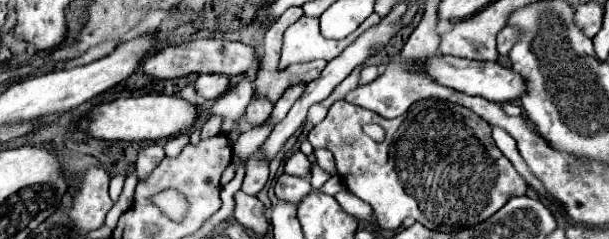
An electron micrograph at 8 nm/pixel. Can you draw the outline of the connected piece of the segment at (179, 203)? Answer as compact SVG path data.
M161 192L155 196L155 204L159 204L159 208L163 208L163 212L167 212L173 220L181 220L187 212L187 202L177 192Z

